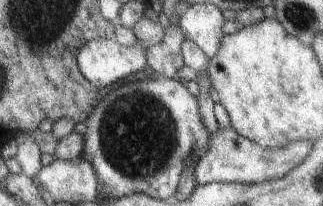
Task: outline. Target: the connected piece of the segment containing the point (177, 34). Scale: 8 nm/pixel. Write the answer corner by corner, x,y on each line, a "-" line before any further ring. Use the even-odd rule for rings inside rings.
176,23
164,29
164,34
164,39
160,43
145,47
146,59
147,64
159,73
160,77
172,79
184,67
180,50
185,37

